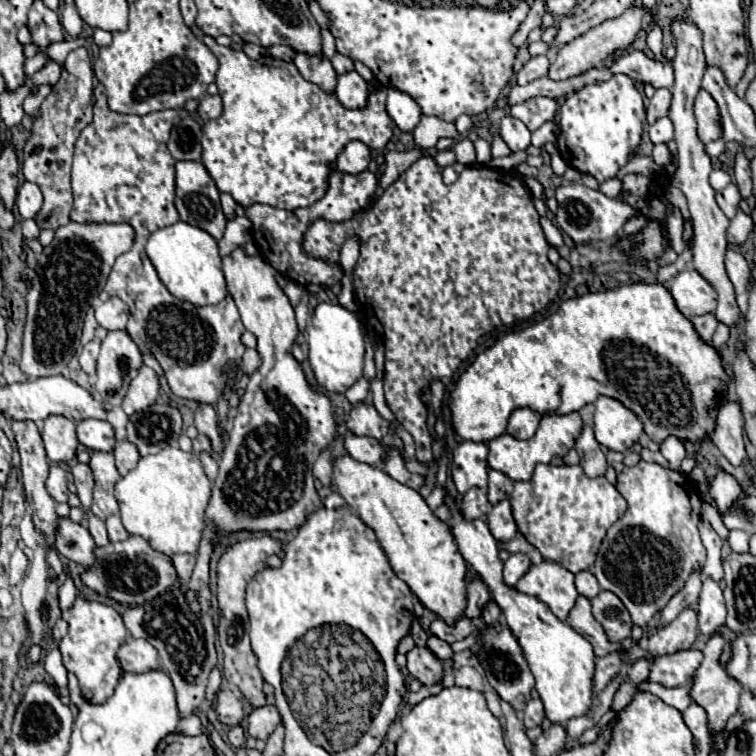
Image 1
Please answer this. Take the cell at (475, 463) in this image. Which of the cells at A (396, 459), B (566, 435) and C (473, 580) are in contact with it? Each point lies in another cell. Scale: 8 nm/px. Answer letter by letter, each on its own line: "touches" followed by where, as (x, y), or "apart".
A: apart
B: touches (487, 456)
C: apart

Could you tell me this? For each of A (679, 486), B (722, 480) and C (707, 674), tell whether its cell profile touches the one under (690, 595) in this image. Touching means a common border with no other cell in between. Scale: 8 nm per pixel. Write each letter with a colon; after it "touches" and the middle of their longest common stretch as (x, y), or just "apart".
A: touches (677, 591)
B: apart
C: apart

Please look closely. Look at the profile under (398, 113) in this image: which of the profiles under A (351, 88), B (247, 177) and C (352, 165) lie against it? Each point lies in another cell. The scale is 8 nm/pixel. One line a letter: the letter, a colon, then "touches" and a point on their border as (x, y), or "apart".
A: apart
B: touches (387, 111)
C: apart

